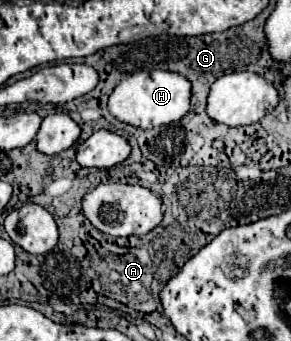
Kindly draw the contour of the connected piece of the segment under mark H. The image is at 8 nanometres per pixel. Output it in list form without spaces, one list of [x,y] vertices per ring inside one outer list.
[[[138,71],[126,79],[122,79],[116,89],[110,95],[108,109],[110,113],[130,125],[136,125],[140,129],[150,129],[158,125],[168,125],[174,121],[180,121],[188,109],[190,109],[190,97],[192,97],[192,85],[186,77],[172,71]]]

